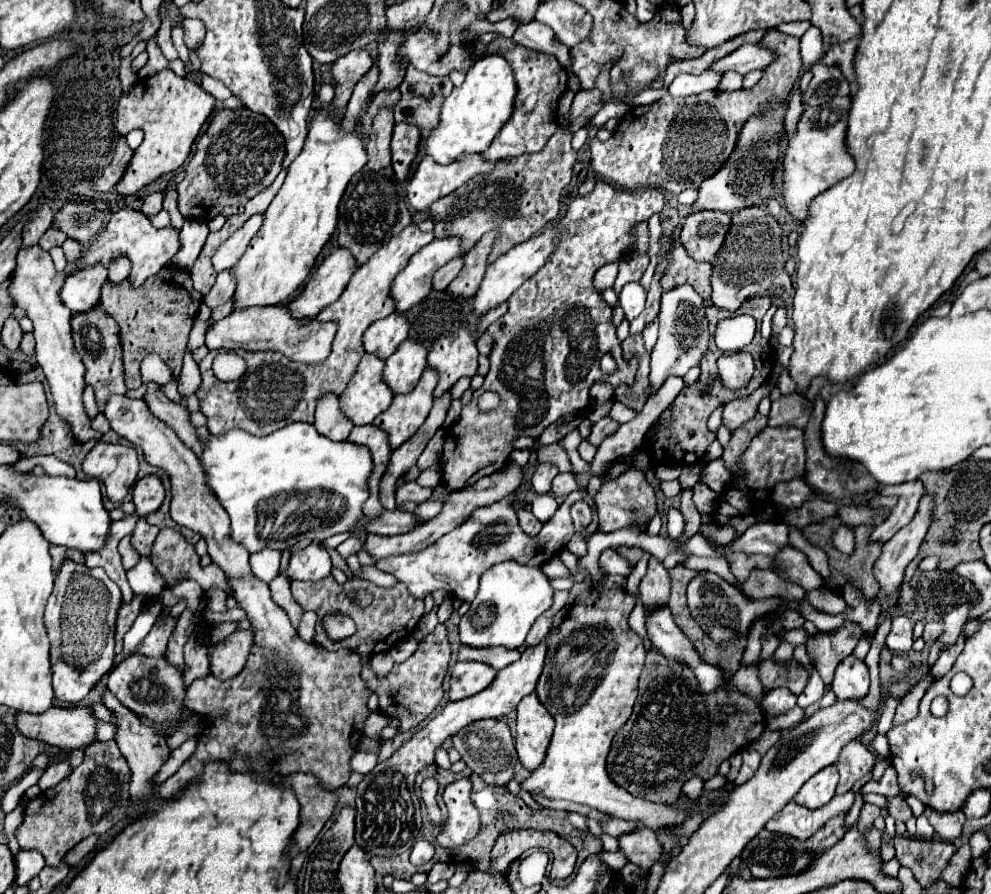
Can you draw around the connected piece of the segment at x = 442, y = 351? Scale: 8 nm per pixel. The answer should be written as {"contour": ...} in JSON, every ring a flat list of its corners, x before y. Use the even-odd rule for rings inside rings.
{"contour":[[462,325,452,335,440,337,428,353,428,365,440,373,434,397,448,391,460,377,474,377,478,369,476,331]]}

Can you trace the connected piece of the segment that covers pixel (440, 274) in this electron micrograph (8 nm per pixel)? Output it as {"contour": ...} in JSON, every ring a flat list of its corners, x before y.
{"contour":[[452,259,452,261,448,261,446,265,442,265,436,273,434,273,434,279,432,279,432,289,436,289,436,291,444,291,450,283,452,283,452,279,458,275,458,271,462,269,462,259]]}

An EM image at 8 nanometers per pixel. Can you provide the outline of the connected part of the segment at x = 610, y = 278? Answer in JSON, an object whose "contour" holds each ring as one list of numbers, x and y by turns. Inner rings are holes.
{"contour":[[608,263,600,271,596,271,596,275,594,275,594,287,596,287,596,291,604,291,604,289,612,287,616,275,618,275,618,271,616,271,614,263]]}

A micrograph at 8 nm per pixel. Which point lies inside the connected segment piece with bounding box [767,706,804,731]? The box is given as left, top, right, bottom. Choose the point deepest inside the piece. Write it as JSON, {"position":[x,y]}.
{"position":[795,715]}

